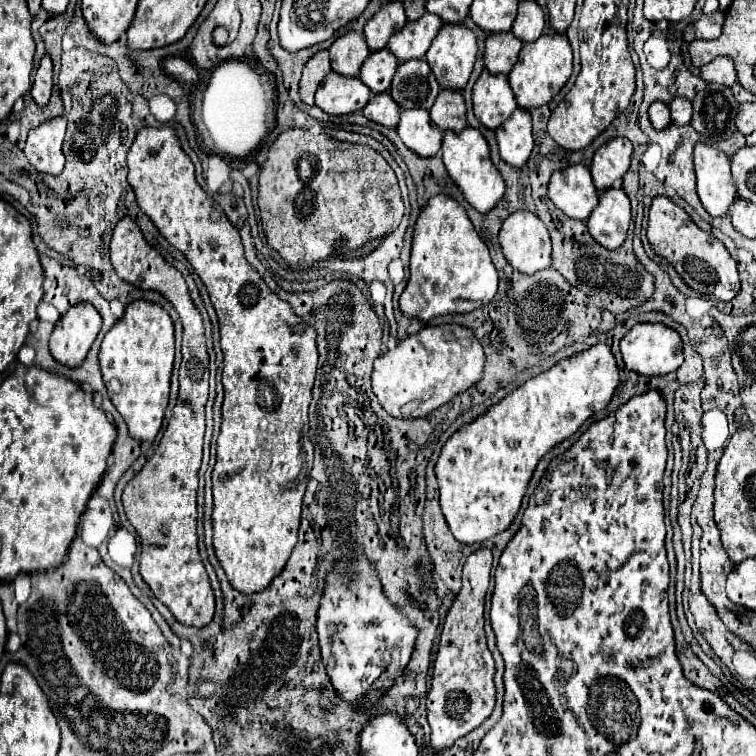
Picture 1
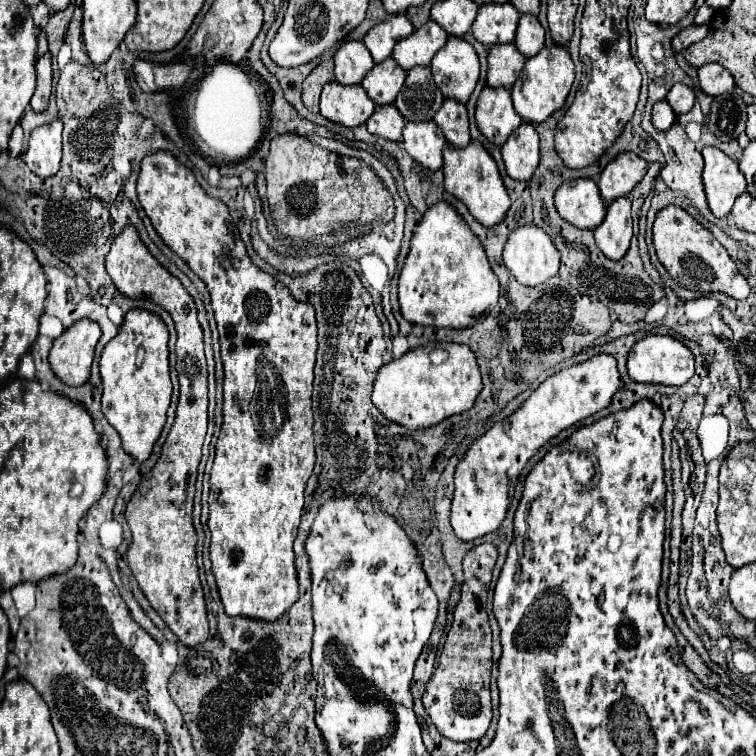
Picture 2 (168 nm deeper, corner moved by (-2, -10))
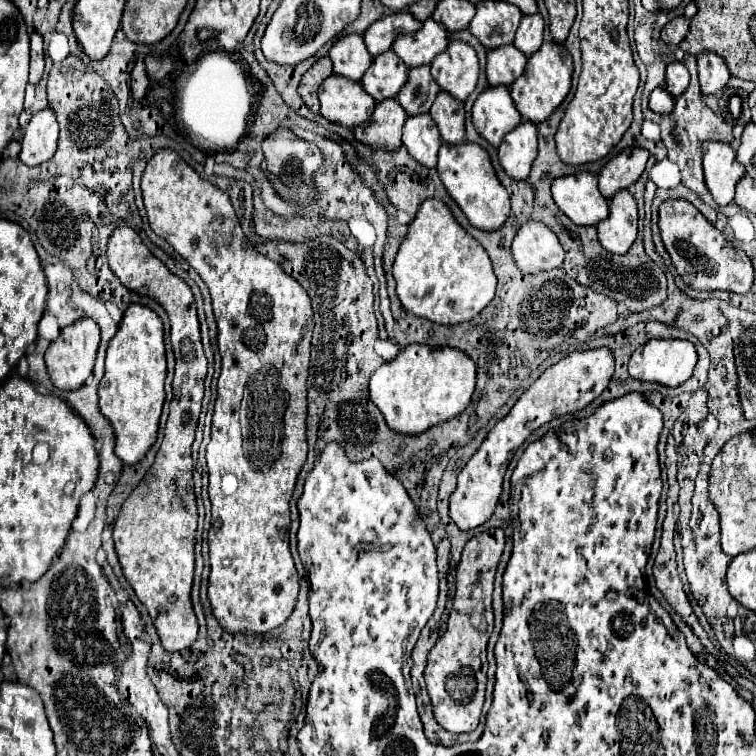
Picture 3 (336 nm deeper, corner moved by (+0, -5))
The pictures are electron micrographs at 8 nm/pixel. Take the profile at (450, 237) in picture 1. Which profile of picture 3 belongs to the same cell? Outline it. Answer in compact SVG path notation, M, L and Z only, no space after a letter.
M426 199L420 205L414 221L408 225L408 235L398 249L392 273L404 309L440 325L456 325L474 319L494 299L496 291L496 275L484 247L456 223L452 211L440 199Z

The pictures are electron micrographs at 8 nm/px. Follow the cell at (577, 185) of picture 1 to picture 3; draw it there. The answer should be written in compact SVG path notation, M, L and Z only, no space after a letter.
M586 171L558 177L552 183L552 197L560 211L576 225L596 225L608 215L608 199L602 199L596 175Z

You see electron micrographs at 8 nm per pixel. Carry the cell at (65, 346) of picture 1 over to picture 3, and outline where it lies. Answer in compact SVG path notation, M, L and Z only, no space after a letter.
M84 317L84 319L74 321L72 325L64 327L60 331L58 339L52 341L52 345L46 351L46 367L48 367L52 383L60 389L78 389L78 387L82 387L82 383L92 373L98 345L100 345L100 329L94 323L94 319Z

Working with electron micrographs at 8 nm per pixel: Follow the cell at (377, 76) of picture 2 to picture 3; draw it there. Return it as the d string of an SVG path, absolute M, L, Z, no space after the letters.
M386 51L374 57L370 69L364 73L360 83L364 91L368 91L368 95L372 95L380 103L388 97L396 97L406 79L408 67L402 63L402 59L398 59L398 55L394 55L394 51Z

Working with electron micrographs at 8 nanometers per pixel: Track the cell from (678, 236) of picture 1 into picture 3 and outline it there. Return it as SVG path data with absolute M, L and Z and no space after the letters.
M684 199L664 201L658 209L658 217L664 247L672 257L672 265L688 287L698 291L726 289L732 293L748 293L752 289L754 271L746 253L726 241L724 235L716 231L692 203Z

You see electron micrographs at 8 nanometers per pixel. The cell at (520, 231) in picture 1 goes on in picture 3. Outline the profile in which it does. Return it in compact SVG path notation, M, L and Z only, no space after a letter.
M528 221L518 229L512 241L512 257L522 273L536 275L540 271L558 269L564 261L564 249L552 229Z

